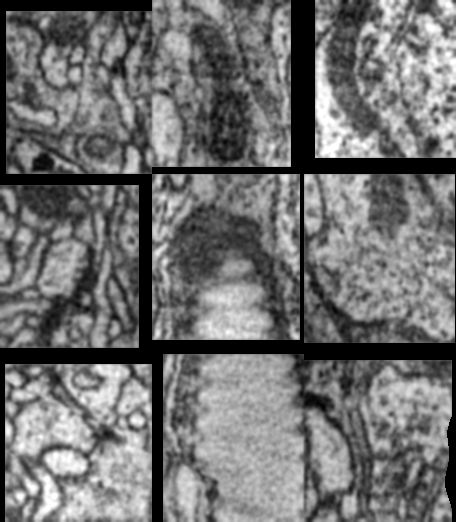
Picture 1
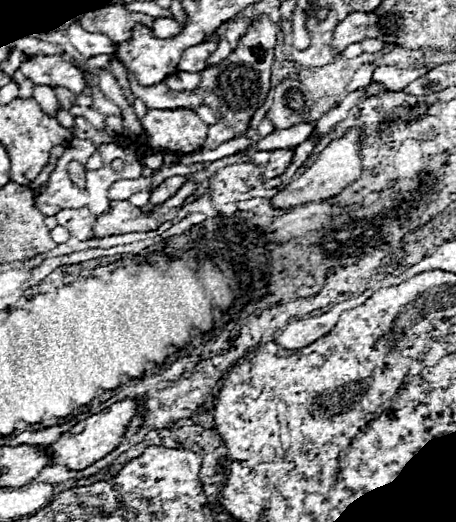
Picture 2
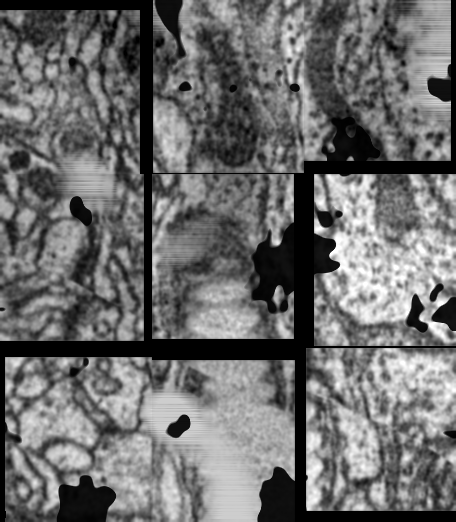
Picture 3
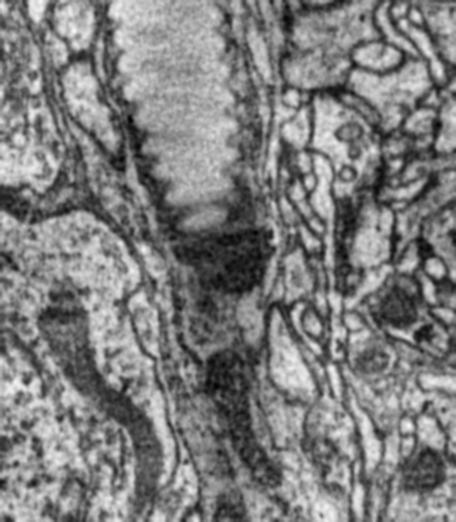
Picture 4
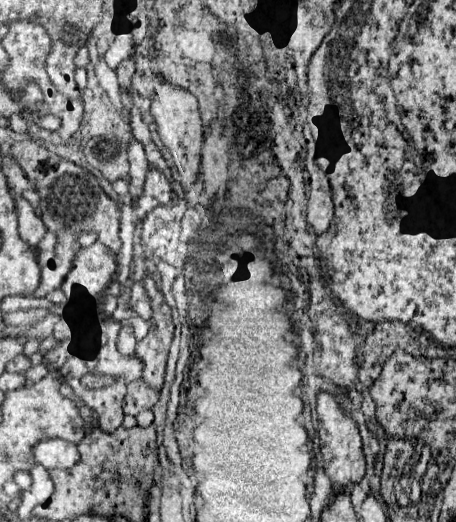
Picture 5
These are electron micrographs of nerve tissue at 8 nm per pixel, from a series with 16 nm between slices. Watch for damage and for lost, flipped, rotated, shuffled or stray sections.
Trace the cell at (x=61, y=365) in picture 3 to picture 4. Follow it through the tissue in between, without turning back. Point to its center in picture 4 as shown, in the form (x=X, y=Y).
(x=390, y=146)

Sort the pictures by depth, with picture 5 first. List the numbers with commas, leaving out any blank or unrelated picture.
5, 2, 1, 3, 4

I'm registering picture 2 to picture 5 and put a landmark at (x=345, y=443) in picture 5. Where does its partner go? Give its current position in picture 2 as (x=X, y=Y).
(x=93, y=443)

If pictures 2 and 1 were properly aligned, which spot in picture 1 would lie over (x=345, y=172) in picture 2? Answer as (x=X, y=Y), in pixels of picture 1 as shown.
(x=166, y=107)

